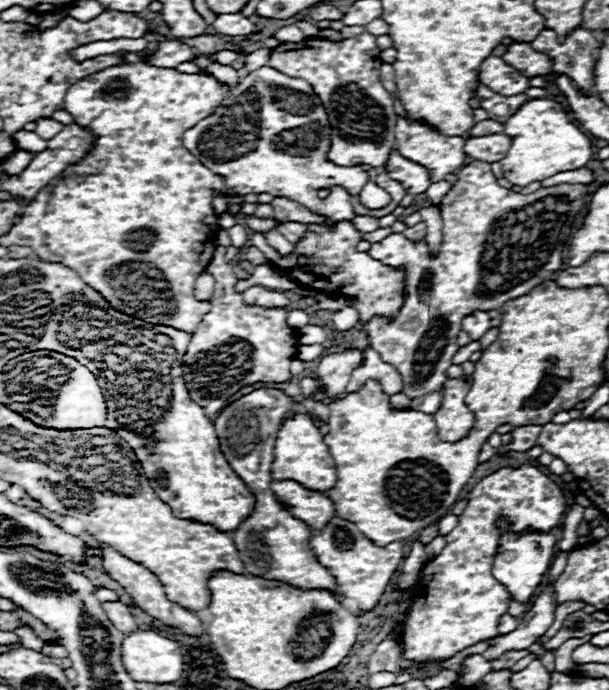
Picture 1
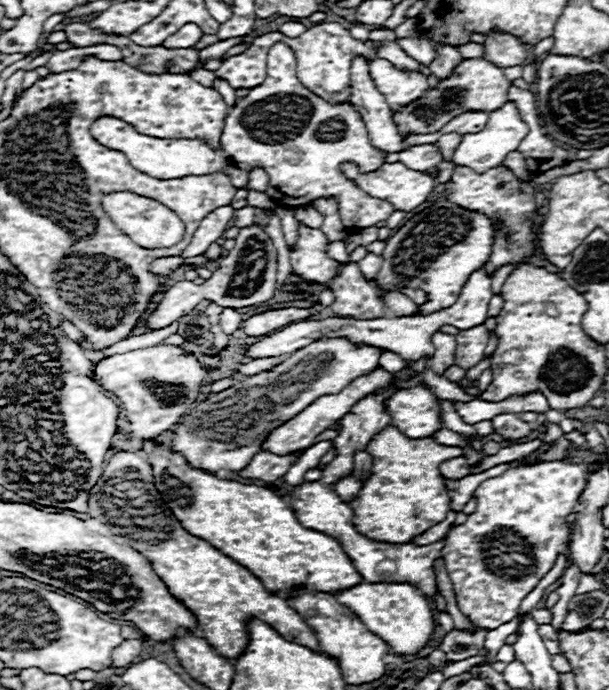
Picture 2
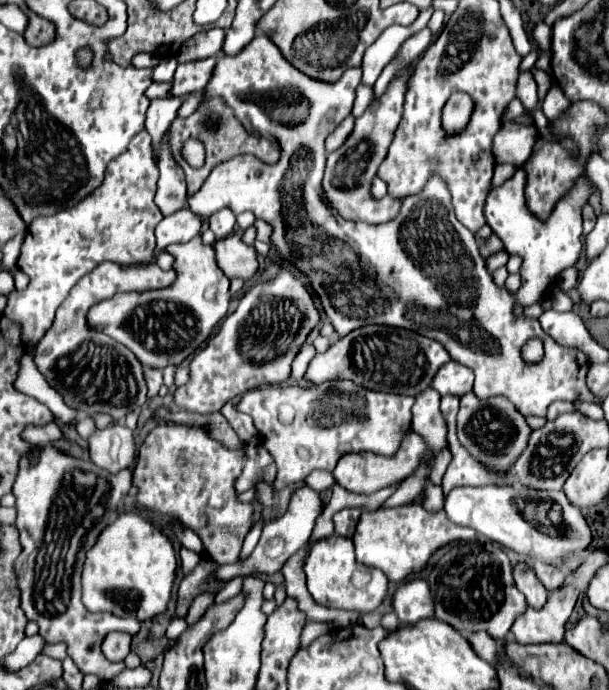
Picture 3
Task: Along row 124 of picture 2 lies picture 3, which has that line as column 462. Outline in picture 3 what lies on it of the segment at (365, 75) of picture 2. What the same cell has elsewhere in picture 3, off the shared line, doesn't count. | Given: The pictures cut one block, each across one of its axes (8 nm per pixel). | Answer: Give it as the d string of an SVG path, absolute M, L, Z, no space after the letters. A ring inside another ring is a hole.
M446 362L438 374L434 376L434 382L430 384L434 390L438 390L442 396L464 396L472 390L474 374L470 368L458 364L458 362Z

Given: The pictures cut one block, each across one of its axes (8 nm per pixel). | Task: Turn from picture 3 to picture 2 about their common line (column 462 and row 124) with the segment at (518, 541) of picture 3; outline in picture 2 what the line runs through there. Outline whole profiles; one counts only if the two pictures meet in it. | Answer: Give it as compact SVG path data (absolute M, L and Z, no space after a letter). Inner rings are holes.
M506 102L506 106L490 112L490 118L488 118L488 124L482 132L476 132L476 134L466 134L462 138L462 142L458 144L454 156L452 156L452 162L456 166L468 166L472 168L474 172L486 172L498 164L504 162L506 154L516 150L518 144L522 142L522 138L526 138L528 134L528 126L526 122L522 120L518 108L514 102Z

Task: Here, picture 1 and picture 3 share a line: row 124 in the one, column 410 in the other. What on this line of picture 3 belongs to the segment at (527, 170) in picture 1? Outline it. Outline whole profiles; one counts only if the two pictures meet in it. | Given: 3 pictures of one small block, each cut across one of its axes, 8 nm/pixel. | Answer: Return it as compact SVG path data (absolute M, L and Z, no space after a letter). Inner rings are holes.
M408 504L396 508L380 508L376 512L362 512L354 532L354 548L360 564L368 568L382 570L390 582L402 582L410 574L416 574L426 568L430 556L454 542L454 540L472 540L476 530L454 526L444 510L428 512L422 504Z

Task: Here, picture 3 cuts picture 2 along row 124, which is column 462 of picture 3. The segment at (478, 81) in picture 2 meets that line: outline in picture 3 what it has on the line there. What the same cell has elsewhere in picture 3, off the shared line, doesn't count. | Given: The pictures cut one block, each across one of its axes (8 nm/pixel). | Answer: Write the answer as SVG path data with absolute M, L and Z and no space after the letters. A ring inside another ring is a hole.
M468 392L460 398L460 412L458 412L458 438L462 446L488 468L496 472L506 472L520 452L526 448L530 438L530 426L526 418L506 400L506 398L476 398L474 392Z

